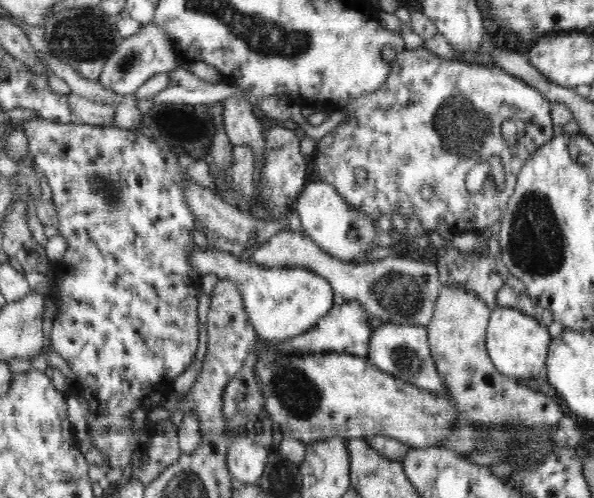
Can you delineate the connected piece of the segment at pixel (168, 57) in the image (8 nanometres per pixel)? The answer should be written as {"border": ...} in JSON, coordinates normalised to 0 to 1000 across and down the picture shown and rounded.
{"border":[[[253,44],[242,48],[232,64],[221,66],[215,76],[207,78],[187,116],[178,122],[165,167],[168,167],[172,177],[199,187],[204,193],[214,187],[226,189],[259,151],[290,147],[300,135],[315,135],[322,143],[322,151],[350,167],[372,167],[375,163],[375,153],[364,141],[364,135],[348,131],[343,124],[320,127],[303,118],[300,104],[293,100],[290,76],[281,68],[281,62],[263,54]]]}

